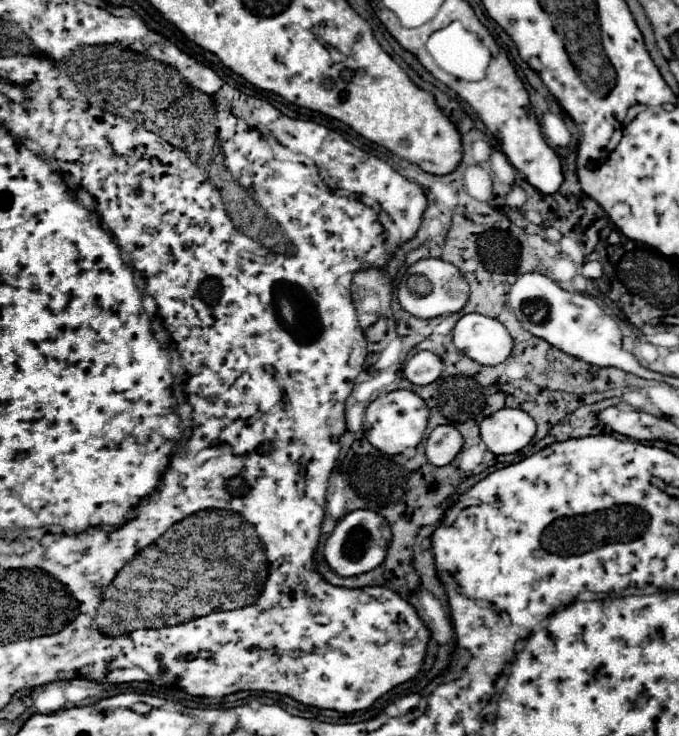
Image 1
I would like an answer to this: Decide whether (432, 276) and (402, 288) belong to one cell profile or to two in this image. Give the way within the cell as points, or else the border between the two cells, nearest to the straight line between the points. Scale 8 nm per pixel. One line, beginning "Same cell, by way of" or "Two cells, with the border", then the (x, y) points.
Same cell, by way of (438, 296), (412, 304)

